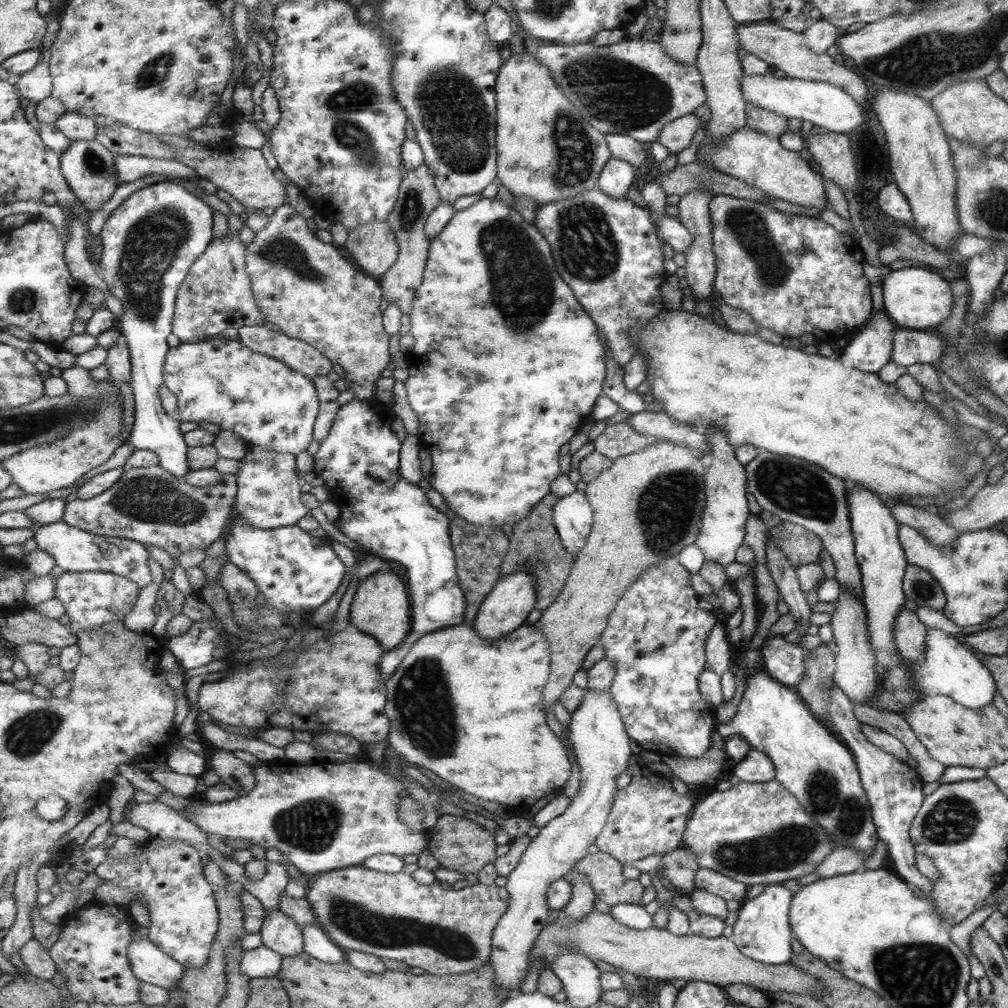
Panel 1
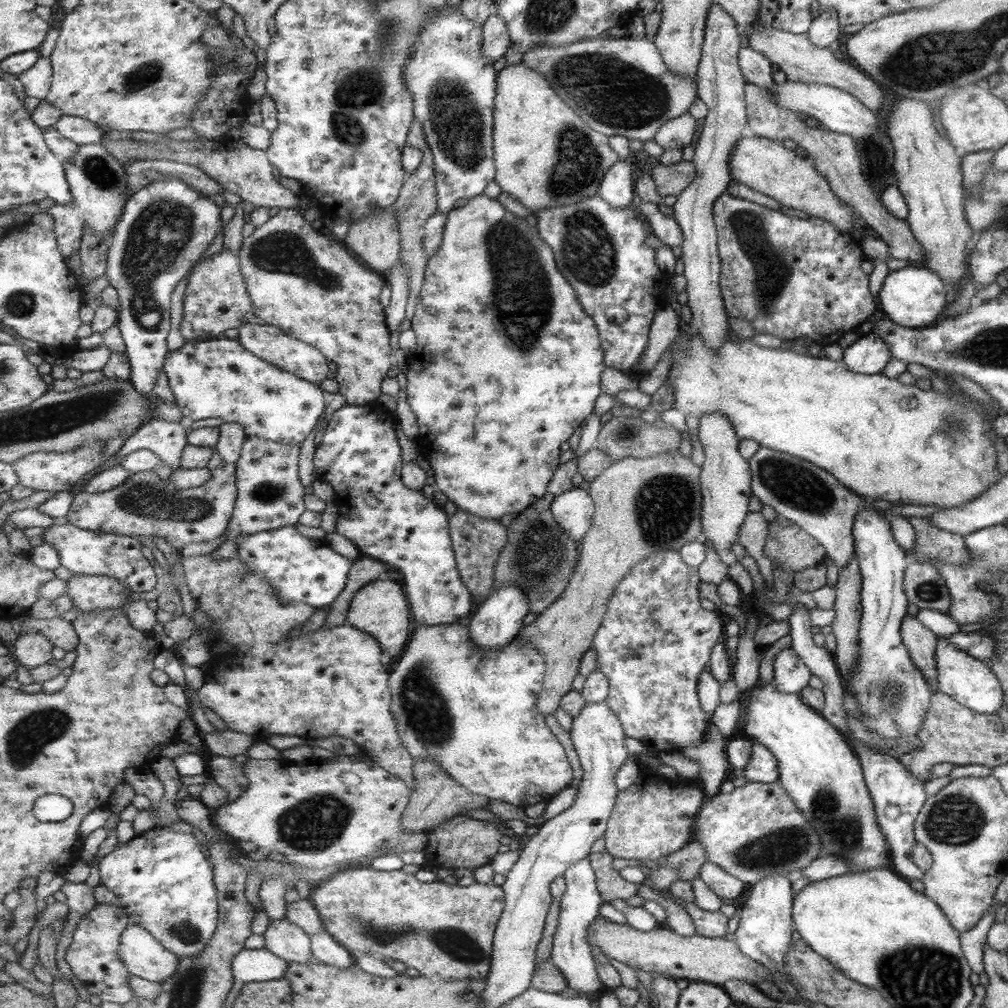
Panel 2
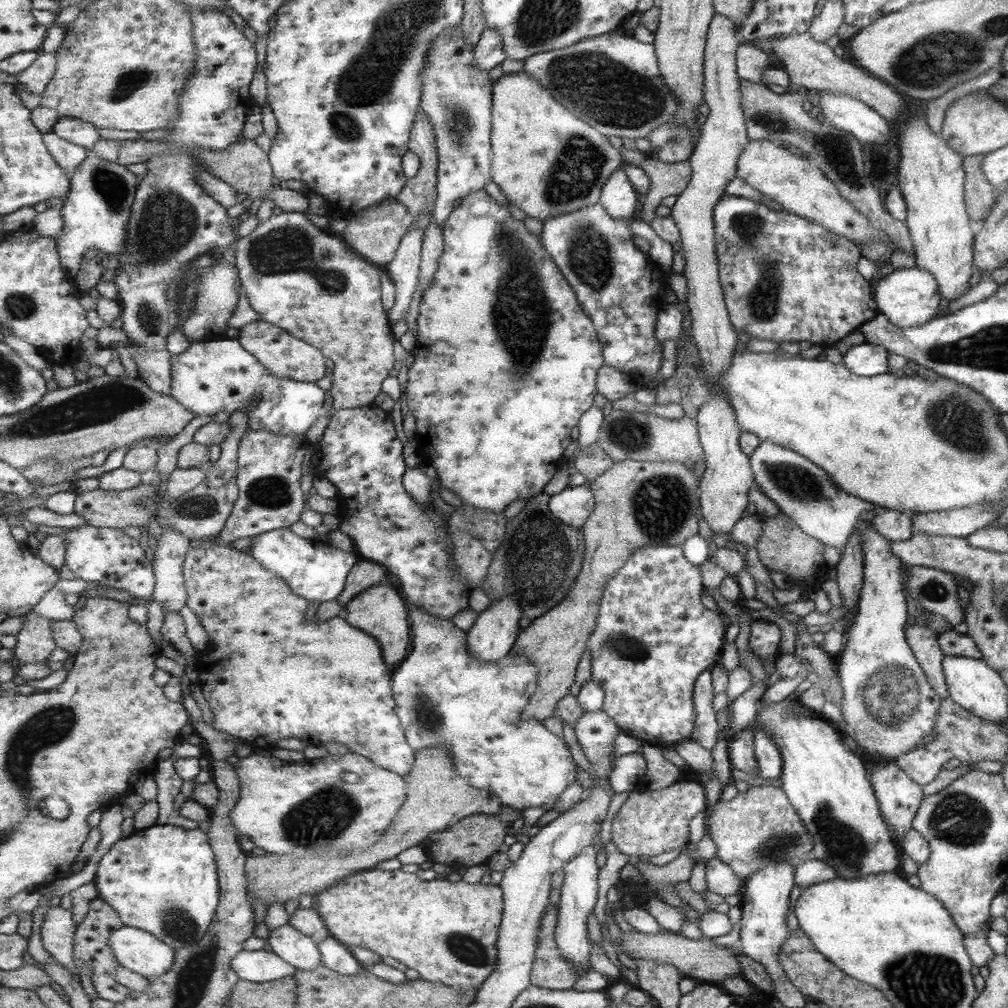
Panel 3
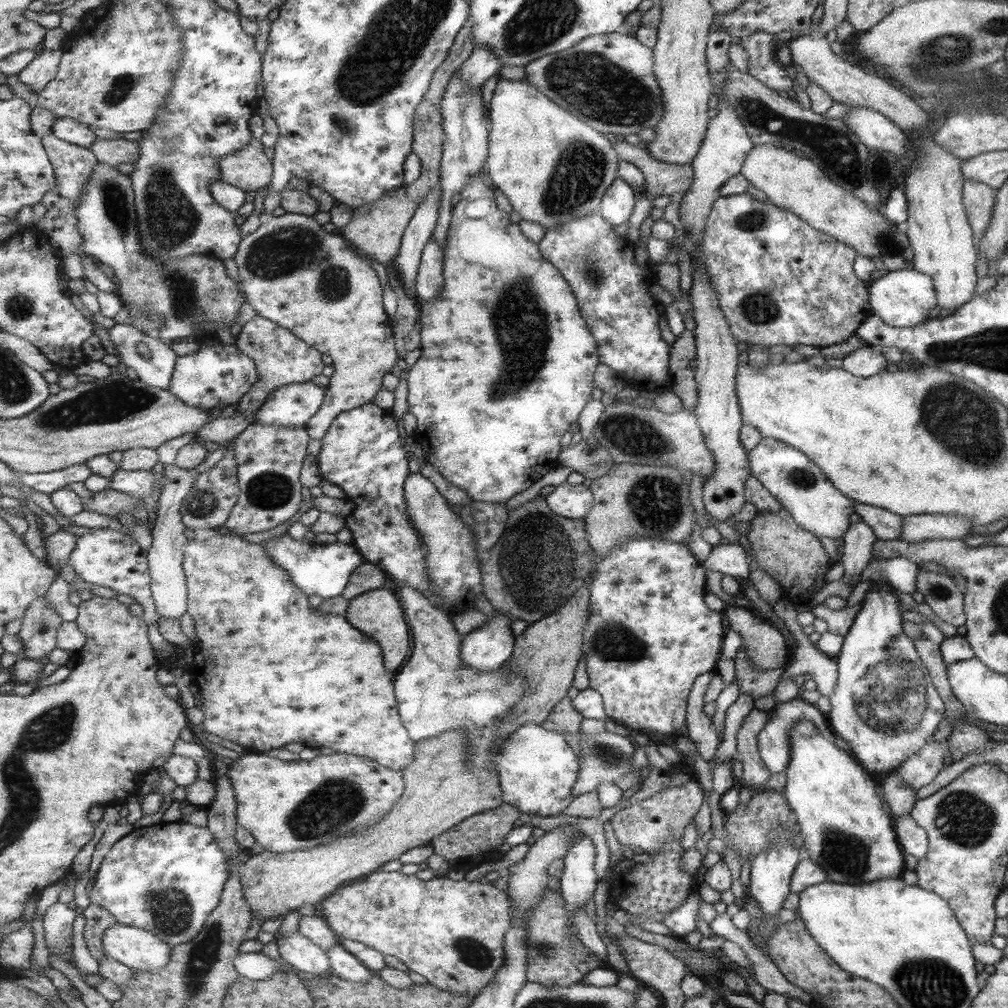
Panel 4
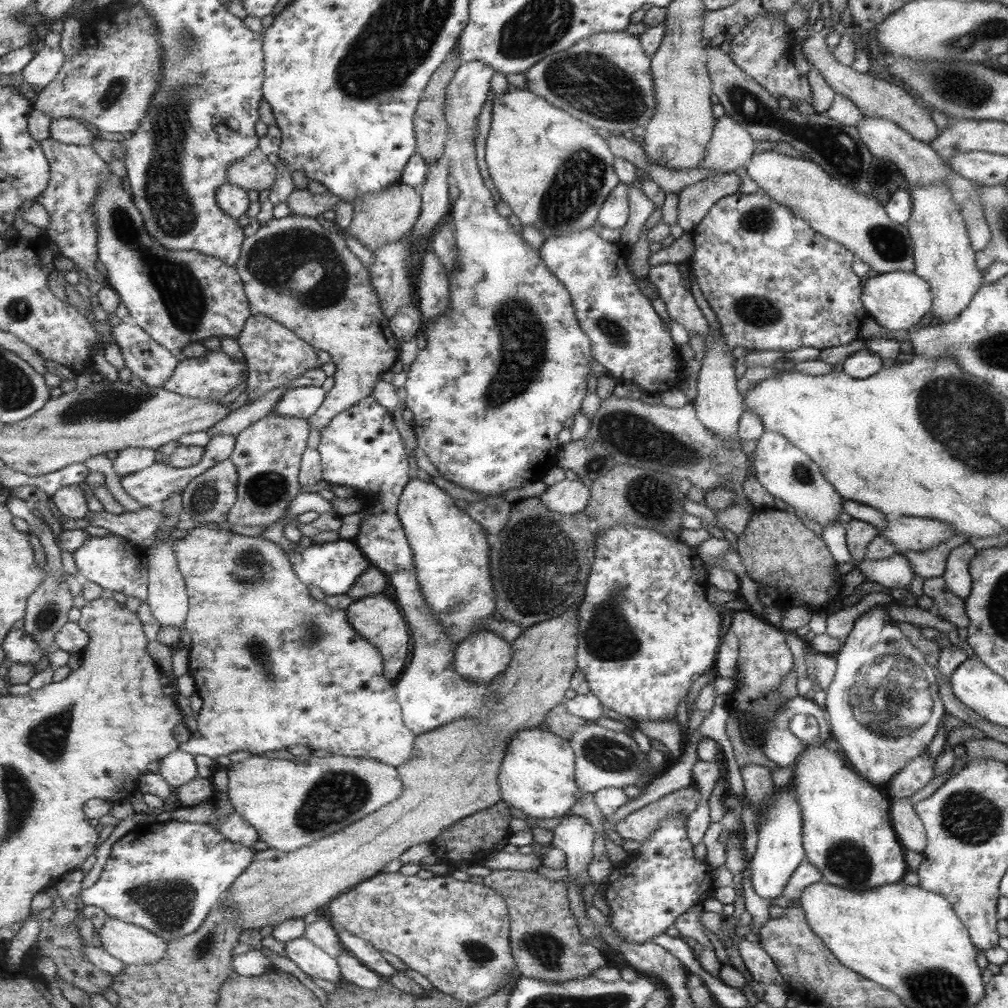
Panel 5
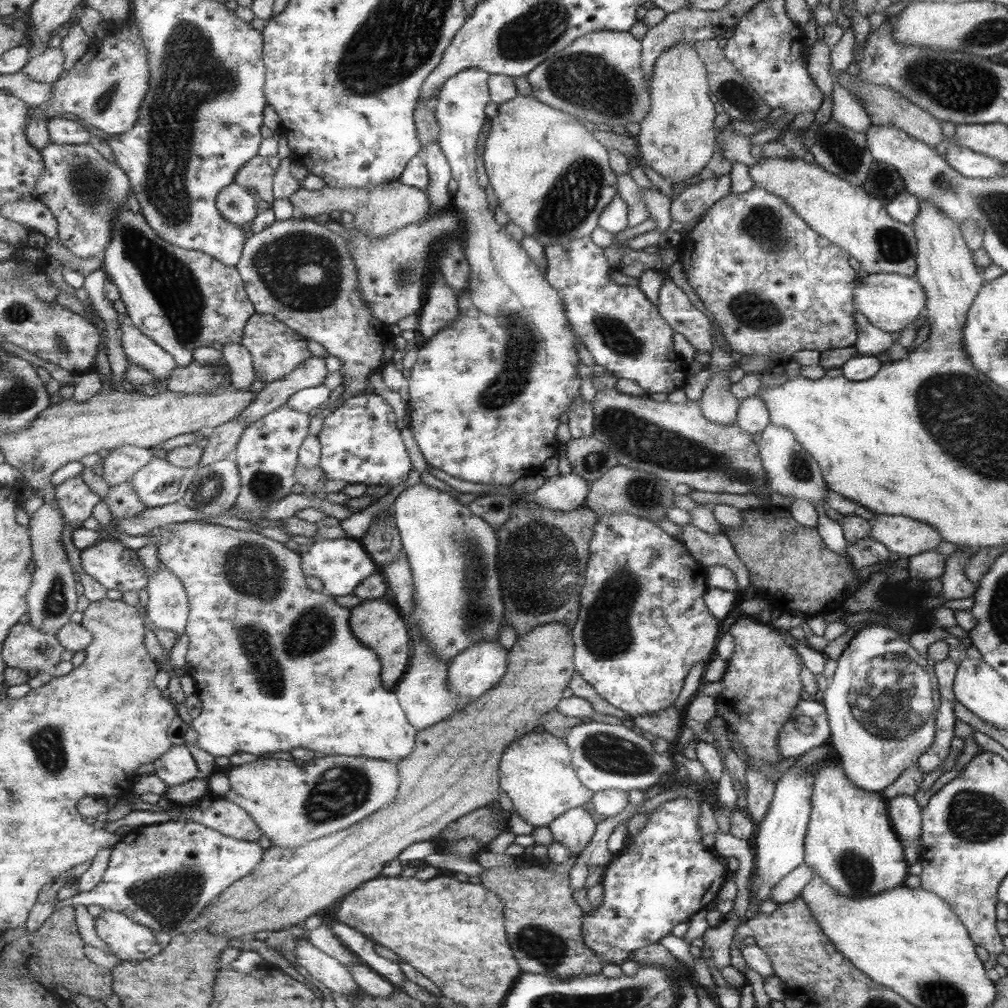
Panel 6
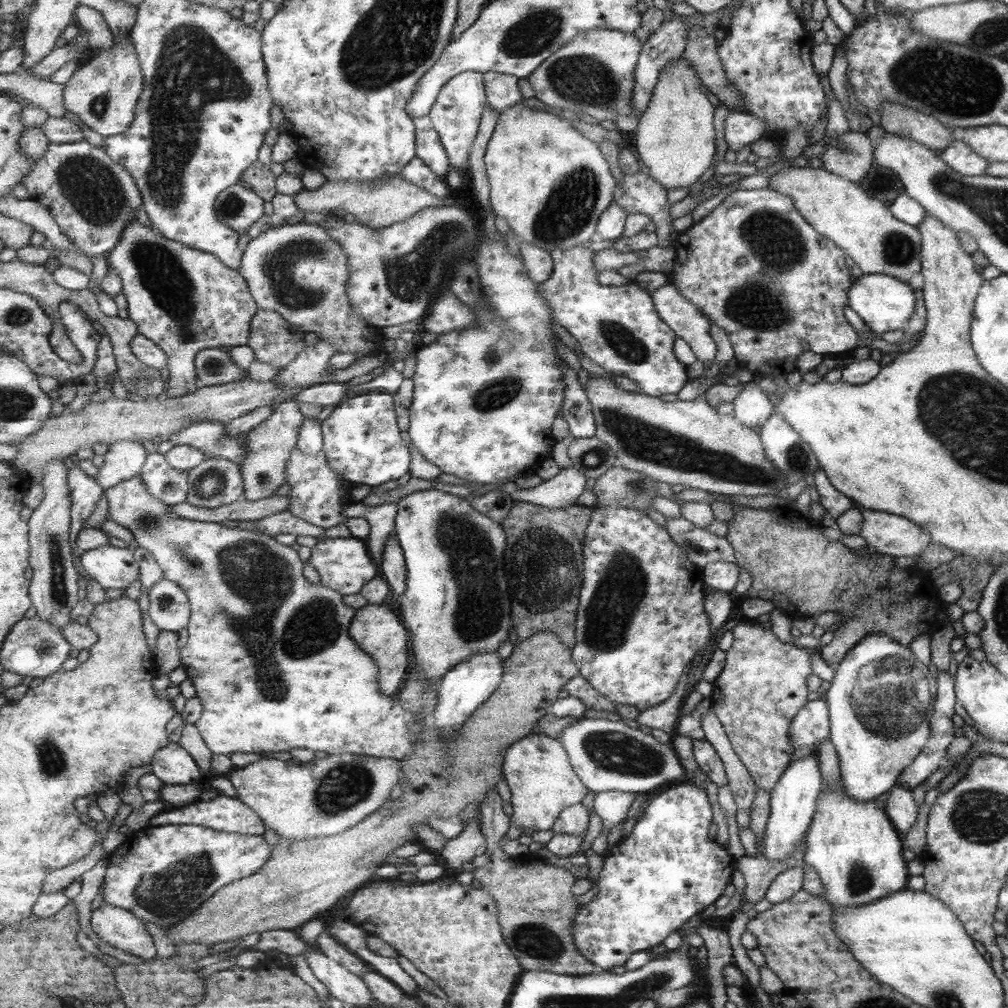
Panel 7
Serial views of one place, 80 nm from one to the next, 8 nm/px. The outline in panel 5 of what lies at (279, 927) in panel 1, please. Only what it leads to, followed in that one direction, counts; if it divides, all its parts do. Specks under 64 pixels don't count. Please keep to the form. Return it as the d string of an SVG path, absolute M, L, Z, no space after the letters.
M307 937L287 941L284 950L286 956L309 977L316 976L336 986L348 983L342 977L338 959L333 958Z

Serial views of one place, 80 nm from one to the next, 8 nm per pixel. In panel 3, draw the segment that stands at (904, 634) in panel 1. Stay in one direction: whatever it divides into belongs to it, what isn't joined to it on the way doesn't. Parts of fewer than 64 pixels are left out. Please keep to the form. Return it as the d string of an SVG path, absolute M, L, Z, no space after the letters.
M914 622L907 625L905 637L935 694L939 698L948 697L941 668L943 654L938 646L937 635Z

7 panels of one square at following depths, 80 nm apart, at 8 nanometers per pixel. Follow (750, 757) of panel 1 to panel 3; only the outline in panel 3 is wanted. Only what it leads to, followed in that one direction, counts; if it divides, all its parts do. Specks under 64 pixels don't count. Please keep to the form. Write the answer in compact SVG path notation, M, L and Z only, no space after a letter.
M762 730L753 733L753 754L756 776L763 780L776 780L781 774L781 757L778 747Z

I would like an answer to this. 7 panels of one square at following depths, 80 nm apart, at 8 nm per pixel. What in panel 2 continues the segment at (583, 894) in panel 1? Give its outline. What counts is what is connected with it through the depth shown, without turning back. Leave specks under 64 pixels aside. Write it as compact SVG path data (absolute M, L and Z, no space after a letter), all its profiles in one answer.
M589 858L571 866L565 876L567 893L561 902L559 924L553 936L551 959L567 979L569 991L579 991L577 996L595 1000L603 994L605 987L600 980L598 963L593 958L593 950L587 935L591 924L600 916L599 908L602 908L604 901L599 893L597 875L593 871Z

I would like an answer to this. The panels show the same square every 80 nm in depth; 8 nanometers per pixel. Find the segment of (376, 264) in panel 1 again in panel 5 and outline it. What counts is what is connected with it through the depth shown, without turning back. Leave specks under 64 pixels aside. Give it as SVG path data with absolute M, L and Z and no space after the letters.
M398 183L387 187L377 194L364 194L356 200L349 200L354 206L355 217L351 234L371 250L380 250L390 242L397 242L410 234L414 224L422 214L422 197L415 187Z

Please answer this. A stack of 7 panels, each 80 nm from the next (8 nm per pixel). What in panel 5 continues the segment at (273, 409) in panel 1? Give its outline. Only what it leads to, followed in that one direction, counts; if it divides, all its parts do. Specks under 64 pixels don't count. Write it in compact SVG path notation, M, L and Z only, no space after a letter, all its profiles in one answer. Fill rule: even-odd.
M213 344L211 352L208 350L205 357L185 358L180 361L173 377L164 388L187 398L220 400L229 395L229 392L235 391L239 385L243 385L243 375L247 368L247 361L230 357L223 349ZM319 386L289 389L275 408L275 415L297 419L311 419L326 401L328 392Z

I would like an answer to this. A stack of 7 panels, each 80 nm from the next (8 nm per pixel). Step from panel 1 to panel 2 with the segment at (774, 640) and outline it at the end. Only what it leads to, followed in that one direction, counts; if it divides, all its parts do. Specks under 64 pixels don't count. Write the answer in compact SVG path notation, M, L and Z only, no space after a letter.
M789 649L779 650L773 658L772 664L772 684L778 691L785 694L797 694L807 686L807 680L811 678L811 671L795 654Z

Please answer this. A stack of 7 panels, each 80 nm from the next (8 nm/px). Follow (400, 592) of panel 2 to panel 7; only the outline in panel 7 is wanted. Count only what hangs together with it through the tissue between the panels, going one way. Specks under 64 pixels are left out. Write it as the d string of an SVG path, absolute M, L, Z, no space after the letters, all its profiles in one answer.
M368 603L357 610L350 633L358 646L373 657L380 668L380 686L382 693L388 697L397 696L403 687L409 672L409 632L403 626L401 618L384 605Z

